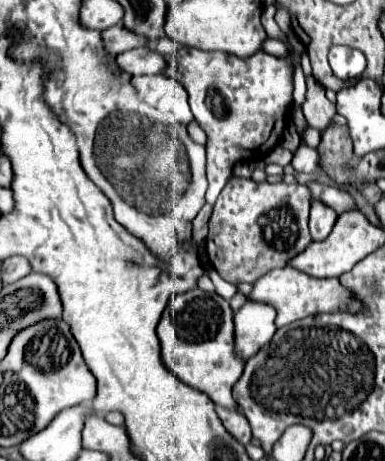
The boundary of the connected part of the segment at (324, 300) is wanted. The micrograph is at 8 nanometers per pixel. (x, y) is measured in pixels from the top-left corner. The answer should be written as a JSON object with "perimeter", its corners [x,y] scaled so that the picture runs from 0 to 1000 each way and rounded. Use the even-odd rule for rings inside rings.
{"perimeter":[[[717,581],[686,594],[660,612],[655,633],[639,642],[644,651],[660,655],[686,655],[717,668],[717,694],[712,703],[722,711],[769,698],[795,685],[821,685],[842,677],[868,677],[868,672],[904,672],[904,677],[930,677],[935,659],[914,651],[909,633],[878,612],[878,603],[810,603],[790,590],[758,586],[758,581]]]}

